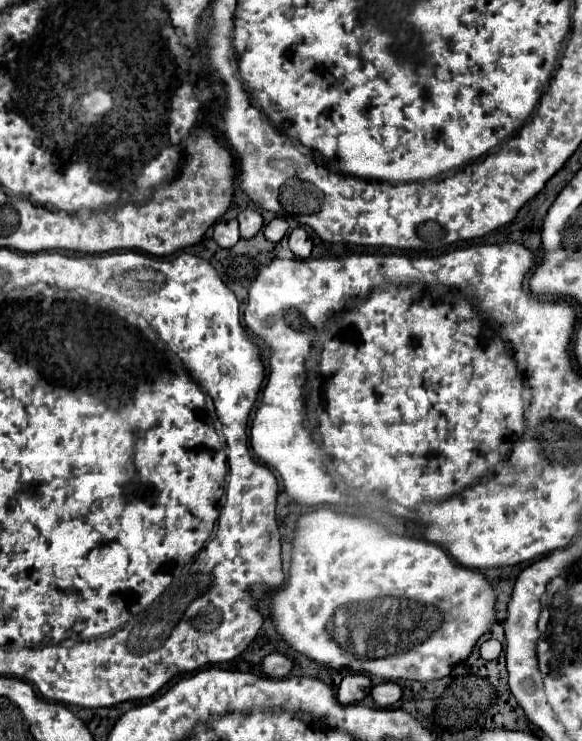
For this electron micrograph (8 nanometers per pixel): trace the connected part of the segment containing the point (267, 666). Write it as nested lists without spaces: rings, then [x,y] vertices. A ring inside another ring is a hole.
[[[273,652],[273,654],[265,656],[263,662],[261,662],[261,670],[269,678],[285,678],[291,672],[291,668],[293,668],[291,660],[287,656],[279,654],[279,652]]]

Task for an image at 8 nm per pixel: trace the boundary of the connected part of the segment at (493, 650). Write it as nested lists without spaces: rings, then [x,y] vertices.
[[[487,640],[487,642],[481,644],[479,650],[481,650],[481,656],[485,660],[497,660],[499,654],[501,654],[501,644],[497,640]]]

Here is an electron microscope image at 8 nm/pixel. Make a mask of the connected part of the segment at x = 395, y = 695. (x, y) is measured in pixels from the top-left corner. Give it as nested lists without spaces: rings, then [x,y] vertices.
[[[383,682],[371,690],[371,696],[379,708],[389,708],[401,698],[401,688],[395,682]]]

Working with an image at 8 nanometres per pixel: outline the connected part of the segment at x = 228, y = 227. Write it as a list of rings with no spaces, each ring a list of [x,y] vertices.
[[[237,220],[217,222],[217,224],[215,224],[213,238],[215,238],[215,242],[217,242],[221,248],[231,248],[231,246],[235,246],[237,240],[241,238],[241,236],[239,236],[239,224],[237,224]]]

